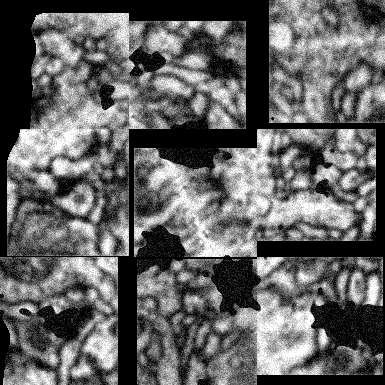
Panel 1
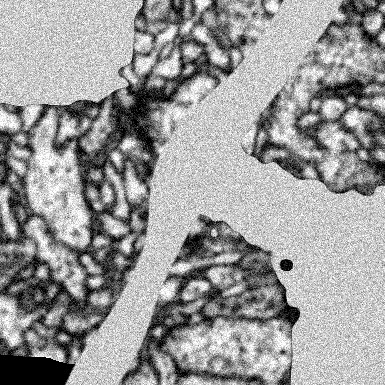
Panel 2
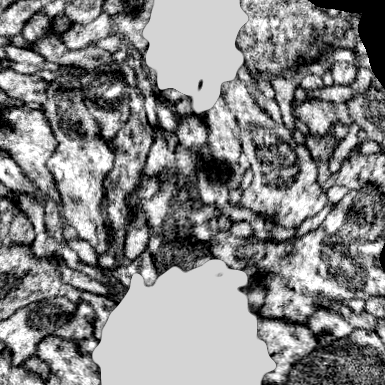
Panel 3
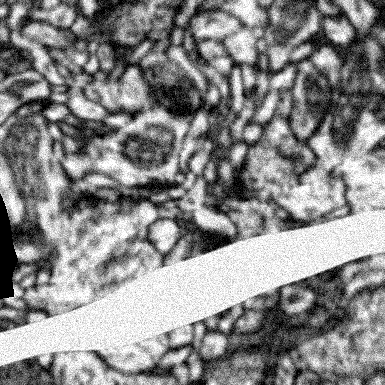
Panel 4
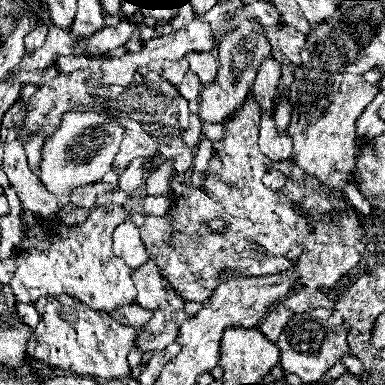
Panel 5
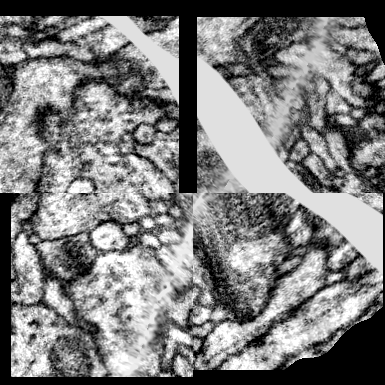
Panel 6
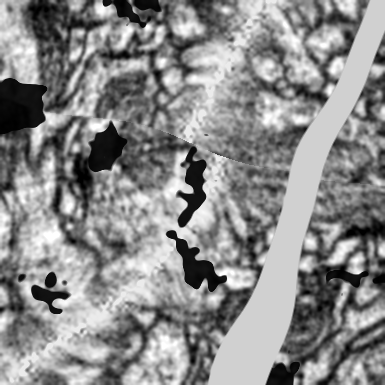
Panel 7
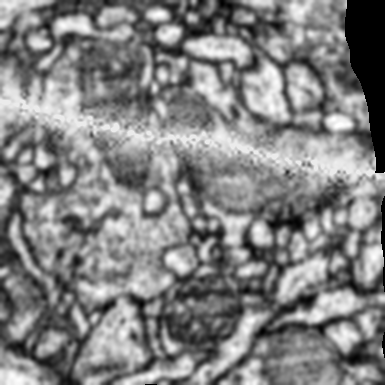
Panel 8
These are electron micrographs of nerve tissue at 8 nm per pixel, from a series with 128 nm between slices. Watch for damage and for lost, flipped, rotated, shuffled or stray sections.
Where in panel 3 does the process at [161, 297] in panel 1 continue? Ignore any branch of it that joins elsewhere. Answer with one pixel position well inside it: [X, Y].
[79, 173]

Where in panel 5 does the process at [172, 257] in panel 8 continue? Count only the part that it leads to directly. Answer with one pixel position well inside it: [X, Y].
[125, 239]

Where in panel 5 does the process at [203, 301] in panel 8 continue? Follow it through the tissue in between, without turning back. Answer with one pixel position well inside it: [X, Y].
[146, 282]

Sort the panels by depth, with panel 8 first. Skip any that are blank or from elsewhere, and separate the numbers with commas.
8, 7, 6, 5, 4, 3, 2, 1

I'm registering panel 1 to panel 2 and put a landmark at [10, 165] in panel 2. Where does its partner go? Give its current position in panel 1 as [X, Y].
[86, 226]

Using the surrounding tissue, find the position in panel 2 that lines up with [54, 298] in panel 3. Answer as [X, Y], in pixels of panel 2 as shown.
[26, 285]

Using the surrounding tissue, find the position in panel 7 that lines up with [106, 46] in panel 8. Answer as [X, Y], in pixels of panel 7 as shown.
[123, 56]

